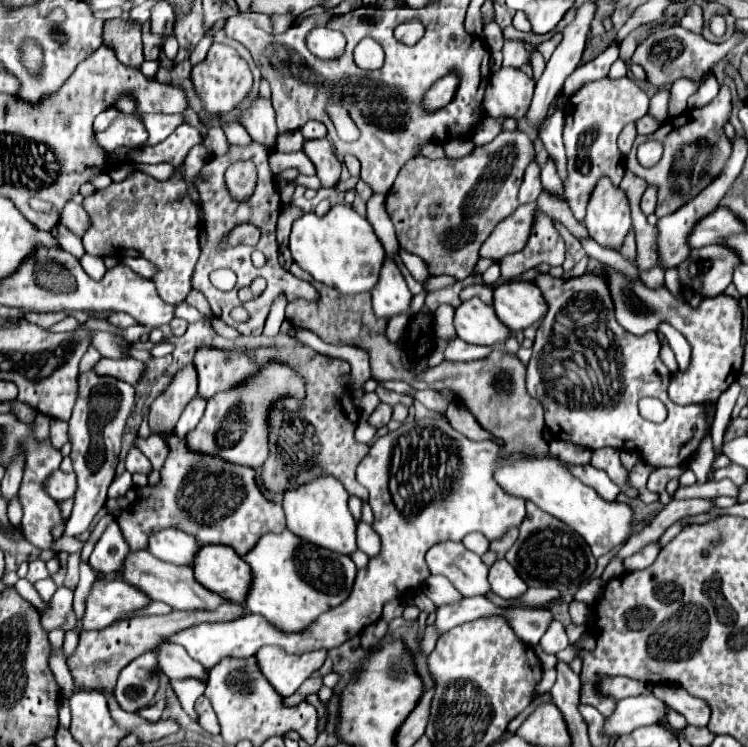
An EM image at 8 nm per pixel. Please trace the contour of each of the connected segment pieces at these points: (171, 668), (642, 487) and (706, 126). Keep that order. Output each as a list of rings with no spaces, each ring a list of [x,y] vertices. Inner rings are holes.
[[[162,640],[158,644],[158,650],[160,650],[158,666],[170,680],[186,680],[188,676],[194,676],[196,680],[202,682],[208,680],[206,668],[202,668],[202,664],[192,660],[182,646],[166,644],[166,640]]]
[[[638,462],[638,464],[632,468],[630,476],[628,476],[628,486],[634,488],[634,490],[638,490],[640,500],[646,502],[646,504],[658,500],[658,494],[648,492],[648,488],[646,488],[646,480],[648,480],[648,474],[650,474],[650,472],[652,472],[652,466],[650,466],[650,464]]]
[[[724,84],[720,86],[718,96],[708,106],[686,110],[680,116],[668,118],[654,134],[636,138],[634,148],[628,156],[628,168],[636,176],[642,176],[648,184],[658,188],[658,204],[654,212],[656,218],[676,212],[682,204],[686,204],[686,200],[692,200],[700,188],[710,184],[714,176],[718,176],[718,172],[722,172],[726,160],[730,160],[730,150],[732,150],[732,140],[724,134],[724,124],[730,122],[730,114],[732,114],[732,92]],[[650,138],[658,138],[664,144],[664,154],[656,166],[644,168],[636,160],[636,146]]]

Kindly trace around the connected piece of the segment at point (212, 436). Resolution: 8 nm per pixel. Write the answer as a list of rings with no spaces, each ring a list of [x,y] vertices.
[[[268,364],[246,386],[216,394],[208,402],[200,424],[186,436],[190,450],[208,456],[222,456],[222,460],[230,464],[260,468],[268,456],[266,412],[280,396],[292,396],[298,400],[304,396],[304,380],[282,364]]]

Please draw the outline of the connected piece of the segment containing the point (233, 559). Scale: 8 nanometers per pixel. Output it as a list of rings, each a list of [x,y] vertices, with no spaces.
[[[224,544],[202,546],[194,562],[196,580],[218,592],[220,596],[246,604],[246,588],[250,588],[250,566],[234,548]]]

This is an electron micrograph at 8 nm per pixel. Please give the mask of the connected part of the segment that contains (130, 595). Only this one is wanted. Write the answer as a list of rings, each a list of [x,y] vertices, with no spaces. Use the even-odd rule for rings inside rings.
[[[96,580],[86,600],[86,614],[82,626],[84,630],[102,630],[118,620],[130,618],[134,612],[146,608],[150,602],[150,596],[146,596],[140,588],[126,584],[124,580]]]

